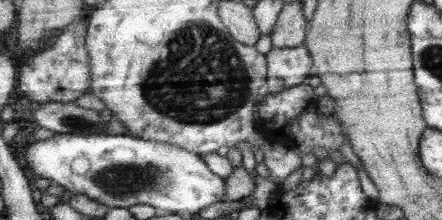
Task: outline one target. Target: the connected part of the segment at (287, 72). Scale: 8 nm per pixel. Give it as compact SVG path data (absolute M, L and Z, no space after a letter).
M304 43L292 48L272 48L266 54L266 59L267 94L303 84L305 78L310 77L314 71L311 54Z

